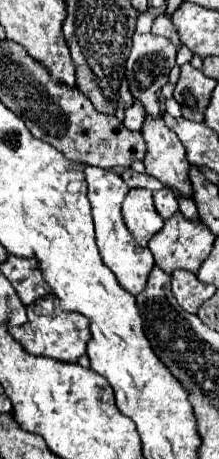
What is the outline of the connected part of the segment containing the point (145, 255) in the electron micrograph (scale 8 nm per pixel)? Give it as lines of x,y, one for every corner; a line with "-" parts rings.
85,166
85,178
89,184
89,200
91,200
91,208
93,208
93,222
95,222
95,234
97,234
97,248
99,254
103,258
103,264
115,274
117,282
133,296
141,294
147,278
151,274
151,268
155,266
153,262
153,254
147,248
141,248
131,232
127,230
123,216
121,216
121,202
127,196
129,188
125,186
123,178
113,172
113,170
105,170
105,168
95,168
95,166

